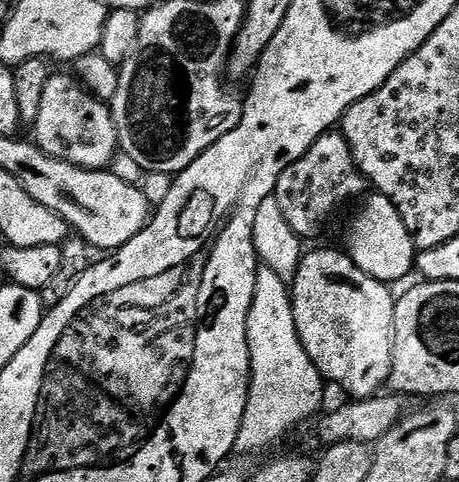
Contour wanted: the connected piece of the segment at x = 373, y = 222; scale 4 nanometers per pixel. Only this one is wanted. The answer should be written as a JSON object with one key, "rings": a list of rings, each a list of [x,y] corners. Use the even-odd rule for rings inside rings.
{"rings":[[[370,193],[365,196],[362,208],[354,215],[350,223],[350,232],[346,235],[345,254],[368,277],[387,285],[395,285],[416,267],[416,248],[414,237],[408,225],[400,217],[396,205],[386,195]]]}

